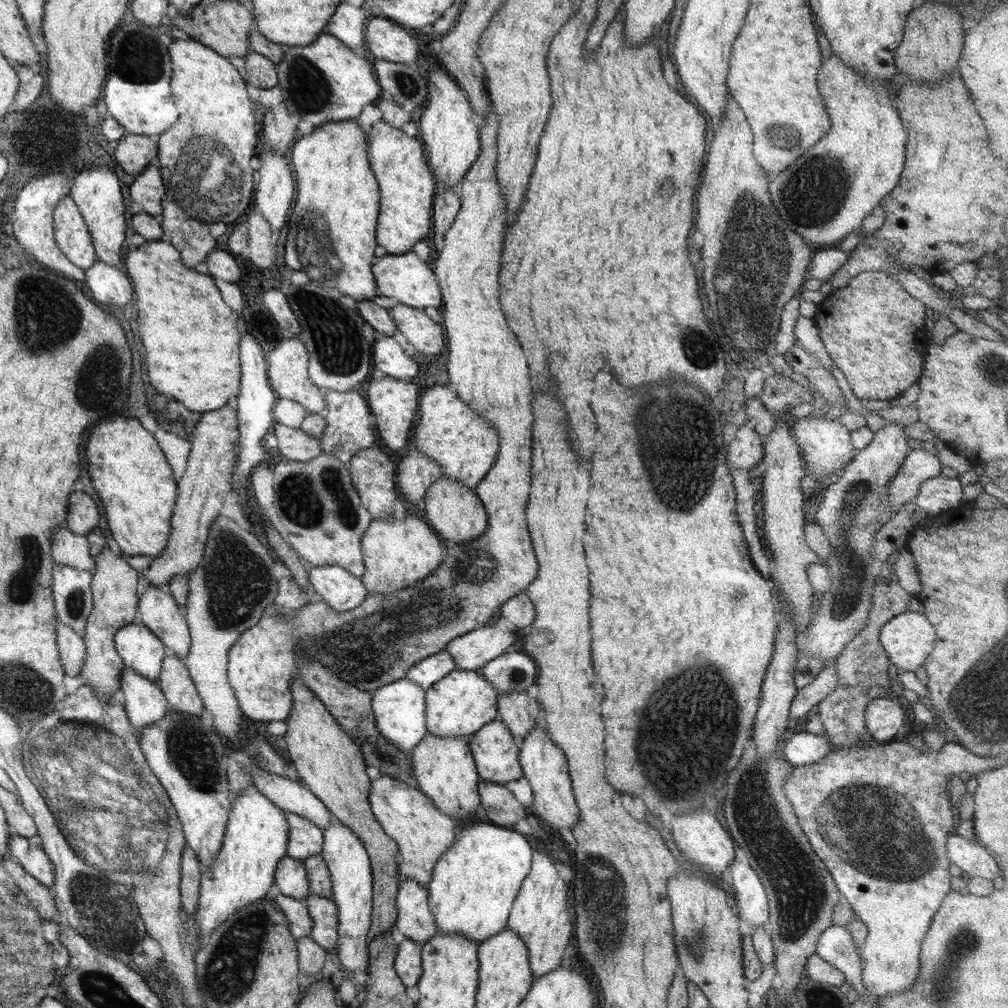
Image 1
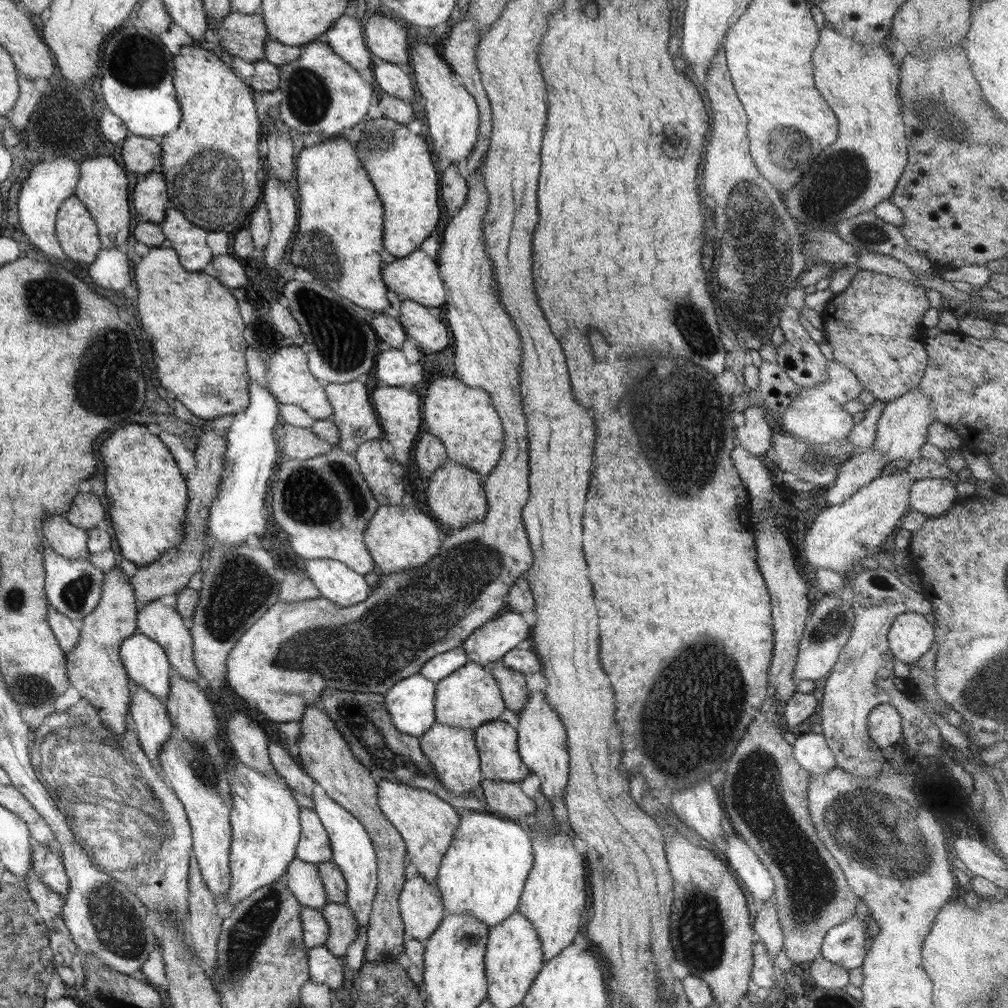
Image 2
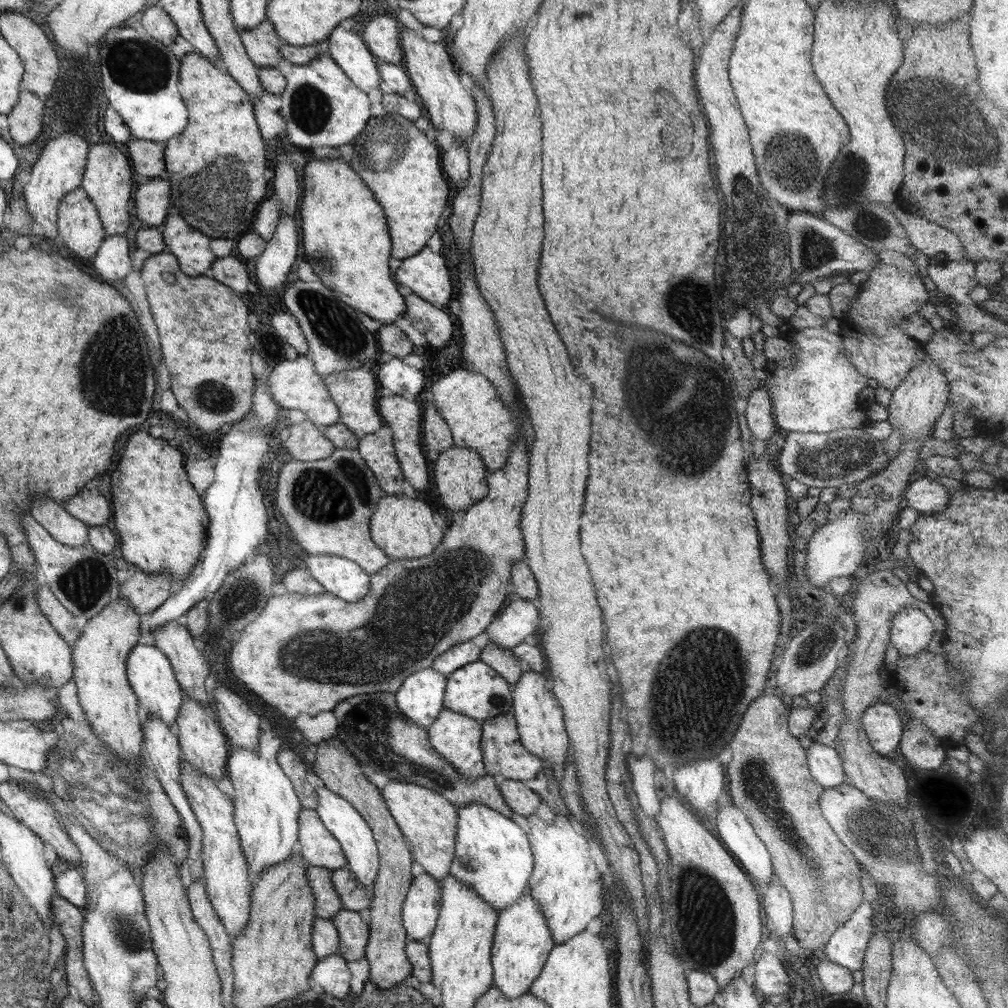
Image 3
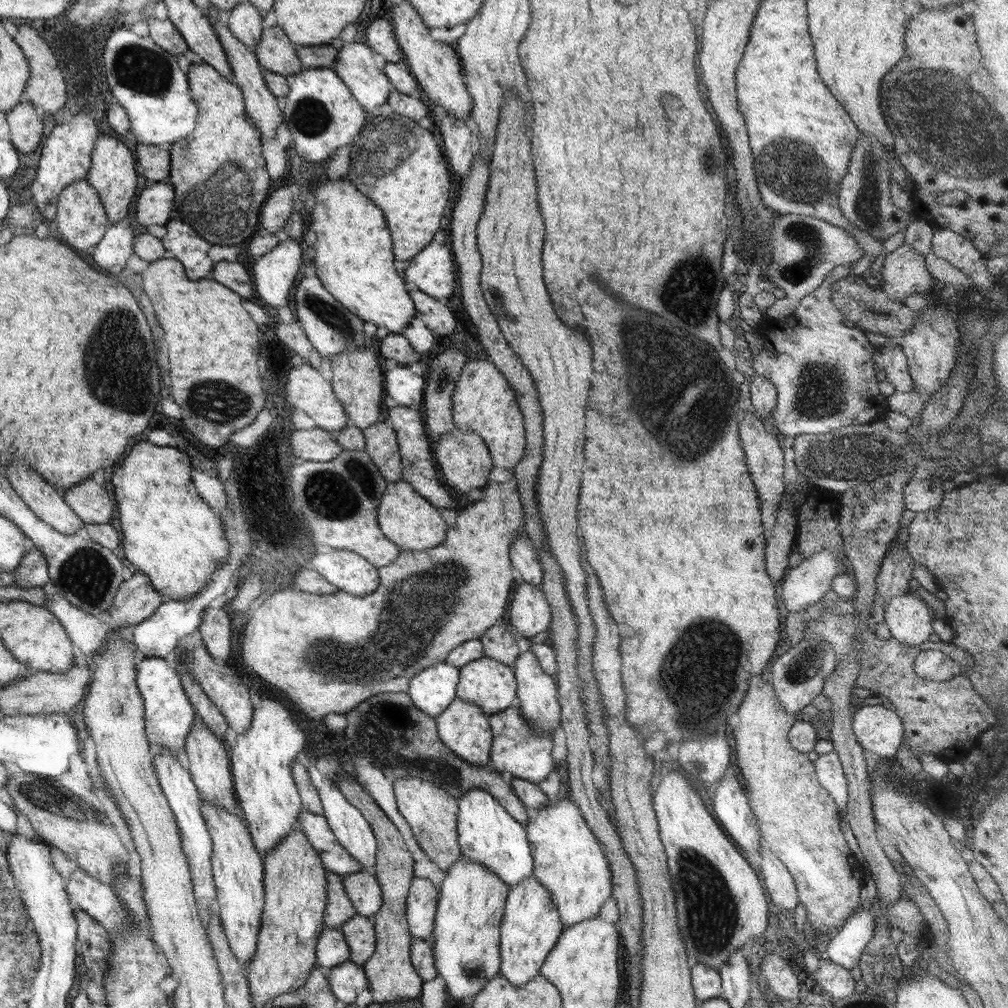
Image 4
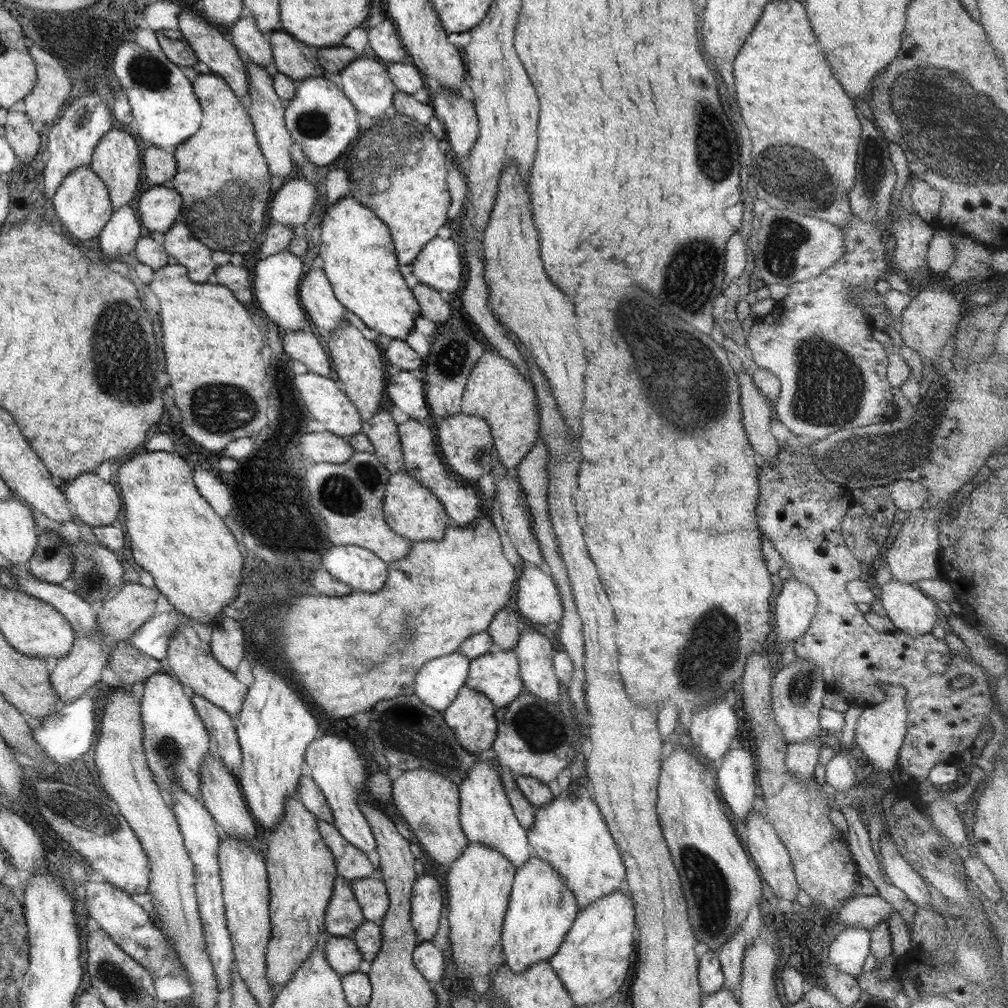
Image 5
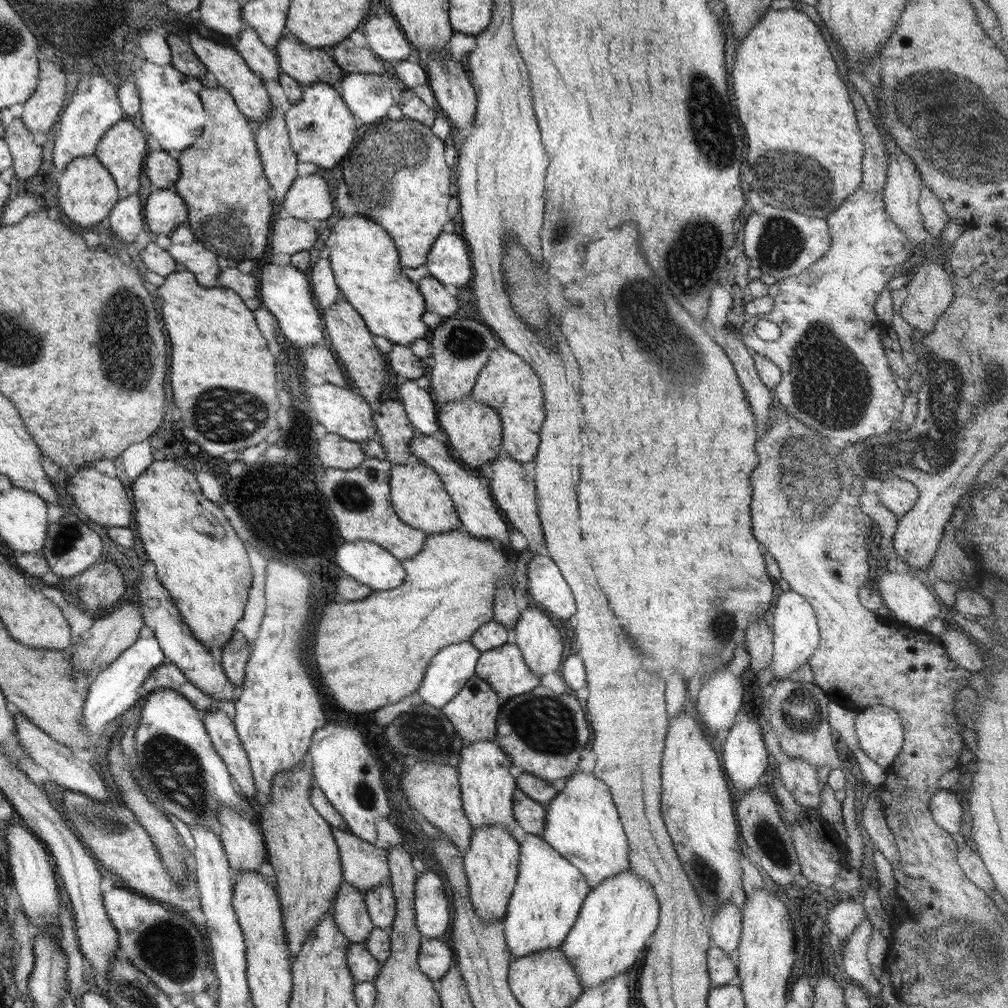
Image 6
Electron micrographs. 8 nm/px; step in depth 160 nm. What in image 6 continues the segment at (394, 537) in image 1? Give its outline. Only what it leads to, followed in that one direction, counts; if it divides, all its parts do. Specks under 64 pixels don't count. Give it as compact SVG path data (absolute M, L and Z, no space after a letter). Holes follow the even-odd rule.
M419 460L410 465L392 464L389 472L390 502L398 518L428 535L462 530L453 500L438 474Z

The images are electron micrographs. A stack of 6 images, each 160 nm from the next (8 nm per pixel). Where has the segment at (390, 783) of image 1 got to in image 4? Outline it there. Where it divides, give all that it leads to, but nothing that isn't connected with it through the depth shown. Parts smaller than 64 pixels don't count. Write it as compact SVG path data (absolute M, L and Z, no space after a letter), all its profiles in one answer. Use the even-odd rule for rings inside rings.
M420 778L394 780L394 797L398 803L398 811L410 825L419 848L445 874L457 860L461 859L457 834L458 799L447 794L446 790Z

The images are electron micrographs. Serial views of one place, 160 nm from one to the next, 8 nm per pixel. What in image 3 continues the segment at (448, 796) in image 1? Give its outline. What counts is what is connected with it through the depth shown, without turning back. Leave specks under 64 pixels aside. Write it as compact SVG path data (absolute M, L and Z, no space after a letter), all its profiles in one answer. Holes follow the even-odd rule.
M443 708L427 728L427 740L435 752L445 758L456 772L460 772L466 781L474 781L486 775L481 751L481 722Z

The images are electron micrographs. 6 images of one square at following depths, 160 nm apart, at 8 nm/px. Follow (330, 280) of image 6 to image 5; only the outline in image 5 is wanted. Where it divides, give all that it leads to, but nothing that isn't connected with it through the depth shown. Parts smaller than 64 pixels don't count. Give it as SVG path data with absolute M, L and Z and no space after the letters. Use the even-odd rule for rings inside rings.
M310 269L299 281L298 299L312 324L326 337L330 330L342 327L347 309L342 306L322 269Z

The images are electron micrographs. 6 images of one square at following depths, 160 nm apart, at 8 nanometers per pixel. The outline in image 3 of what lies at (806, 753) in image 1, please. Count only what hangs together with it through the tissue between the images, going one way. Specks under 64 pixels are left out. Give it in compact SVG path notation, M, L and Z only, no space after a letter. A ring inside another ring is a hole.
M812 740L812 745L807 749L807 763L812 777L824 789L838 788L848 782L842 759L837 750L830 746Z

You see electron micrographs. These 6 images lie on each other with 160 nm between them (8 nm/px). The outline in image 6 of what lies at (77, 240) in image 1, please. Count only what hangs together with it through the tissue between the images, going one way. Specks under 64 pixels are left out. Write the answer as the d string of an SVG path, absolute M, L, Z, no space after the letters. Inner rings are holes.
M82 156L75 158L65 167L62 177L58 180L58 204L64 216L68 216L74 224L88 228L98 227L104 218L109 218L113 206L120 200L117 183L113 175L106 170L106 167L93 156Z

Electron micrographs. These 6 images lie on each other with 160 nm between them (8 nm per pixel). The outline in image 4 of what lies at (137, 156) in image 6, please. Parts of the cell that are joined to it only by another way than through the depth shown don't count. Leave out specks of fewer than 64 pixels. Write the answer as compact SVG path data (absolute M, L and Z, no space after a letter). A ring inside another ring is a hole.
M105 131L103 138L100 138L97 144L94 145L92 161L92 168L89 170L86 179L100 195L109 221L111 224L116 224L130 212L130 204L136 196L136 180L138 180L139 173L134 170L136 160L132 156L130 148L119 139L119 136Z

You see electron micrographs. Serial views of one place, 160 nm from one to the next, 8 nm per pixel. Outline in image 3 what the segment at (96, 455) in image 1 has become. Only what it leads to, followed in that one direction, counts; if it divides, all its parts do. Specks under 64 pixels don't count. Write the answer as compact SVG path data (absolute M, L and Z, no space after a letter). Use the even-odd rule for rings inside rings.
M134 432L122 448L116 470L110 474L110 492L114 505L114 526L120 536L123 557L136 568L150 574L168 571L179 586L200 561L208 534L209 514L206 514L202 495L190 484L184 468L184 453L176 446L154 438L148 432Z

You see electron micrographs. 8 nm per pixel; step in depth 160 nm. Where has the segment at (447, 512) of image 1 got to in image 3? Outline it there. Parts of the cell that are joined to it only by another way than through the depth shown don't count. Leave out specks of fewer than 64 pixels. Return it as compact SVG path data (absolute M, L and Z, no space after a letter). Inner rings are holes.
M453 446L440 452L437 456L432 457L430 465L430 475L434 488L436 488L438 502L452 512L468 510L487 495L487 475L489 473L479 454L466 447Z

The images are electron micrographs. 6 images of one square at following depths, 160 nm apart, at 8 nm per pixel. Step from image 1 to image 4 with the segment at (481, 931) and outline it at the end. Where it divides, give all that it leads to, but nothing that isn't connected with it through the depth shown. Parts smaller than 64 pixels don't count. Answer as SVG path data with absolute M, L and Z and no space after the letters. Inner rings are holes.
M468 790L458 799L458 809L457 834L461 857L485 866L510 887L520 884L523 880L533 875L532 846L527 840L525 825L514 820L492 795L486 793L486 790Z

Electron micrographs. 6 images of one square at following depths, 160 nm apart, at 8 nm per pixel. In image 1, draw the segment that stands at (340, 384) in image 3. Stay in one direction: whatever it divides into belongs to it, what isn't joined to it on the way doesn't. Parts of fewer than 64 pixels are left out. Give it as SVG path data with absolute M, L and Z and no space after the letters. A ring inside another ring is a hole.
M324 390L322 392L326 401L323 417L326 420L326 432L320 438L322 450L330 456L348 464L349 460L358 450L371 448L376 442L376 420L371 408L358 390L348 392L336 392L335 390Z

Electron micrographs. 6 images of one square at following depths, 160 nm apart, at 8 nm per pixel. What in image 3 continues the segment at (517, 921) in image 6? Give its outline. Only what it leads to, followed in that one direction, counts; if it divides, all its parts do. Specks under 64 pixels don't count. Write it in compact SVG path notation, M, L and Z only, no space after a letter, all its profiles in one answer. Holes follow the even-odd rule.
M530 892L520 897L518 902L498 914L491 950L493 986L508 998L518 998L529 992L535 978L542 972L549 952L555 942L540 909Z

